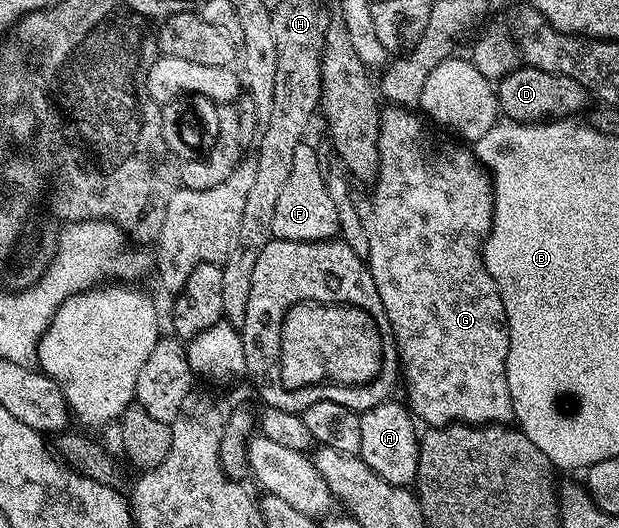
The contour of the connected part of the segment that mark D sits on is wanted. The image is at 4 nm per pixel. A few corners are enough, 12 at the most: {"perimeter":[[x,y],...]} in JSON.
{"perimeter":[[525,64],[501,78],[511,122],[581,115],[588,92],[572,76]]}

